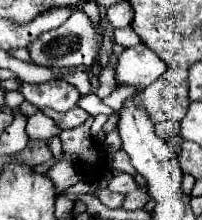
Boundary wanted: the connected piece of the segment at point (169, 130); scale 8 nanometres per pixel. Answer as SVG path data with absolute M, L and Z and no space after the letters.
M162 122L162 124L156 124L156 134L162 140L170 140L178 134L178 128L180 128L180 122Z

